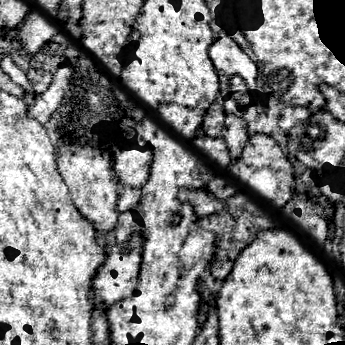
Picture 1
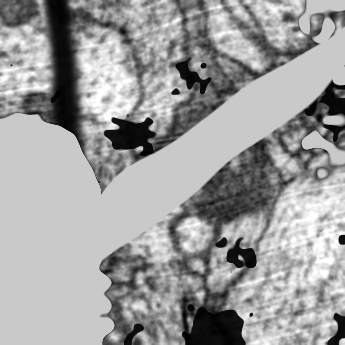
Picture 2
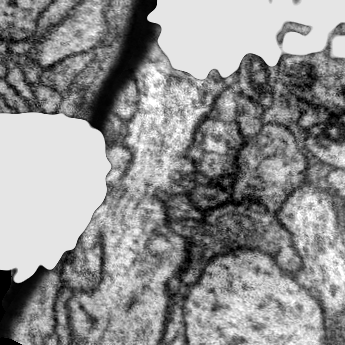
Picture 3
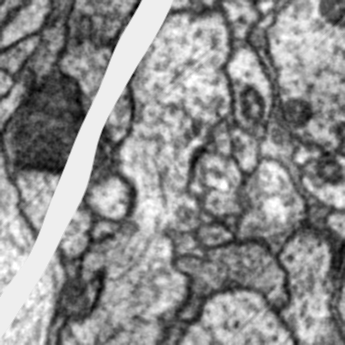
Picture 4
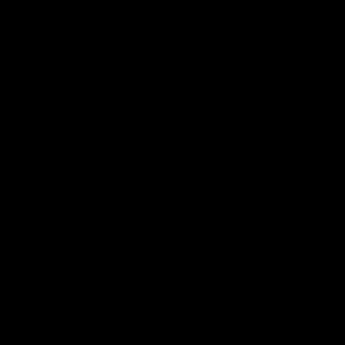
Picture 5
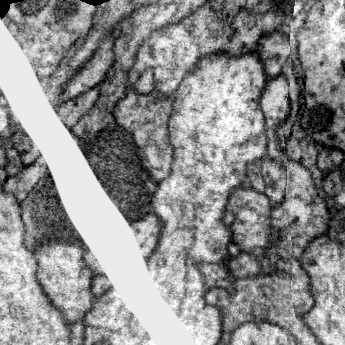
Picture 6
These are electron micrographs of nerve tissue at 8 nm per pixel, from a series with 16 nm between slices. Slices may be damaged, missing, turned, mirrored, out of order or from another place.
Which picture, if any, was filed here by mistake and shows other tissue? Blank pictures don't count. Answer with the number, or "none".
none

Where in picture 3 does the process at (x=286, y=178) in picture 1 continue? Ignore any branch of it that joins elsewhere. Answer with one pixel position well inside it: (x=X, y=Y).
(x=270, y=169)

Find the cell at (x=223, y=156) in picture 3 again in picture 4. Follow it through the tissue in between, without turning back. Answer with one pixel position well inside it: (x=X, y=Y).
(x=218, y=183)

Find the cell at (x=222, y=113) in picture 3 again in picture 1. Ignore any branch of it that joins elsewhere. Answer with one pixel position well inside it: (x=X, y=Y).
(x=213, y=120)

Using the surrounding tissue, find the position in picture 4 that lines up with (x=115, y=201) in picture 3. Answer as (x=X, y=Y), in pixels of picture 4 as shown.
(x=125, y=239)

